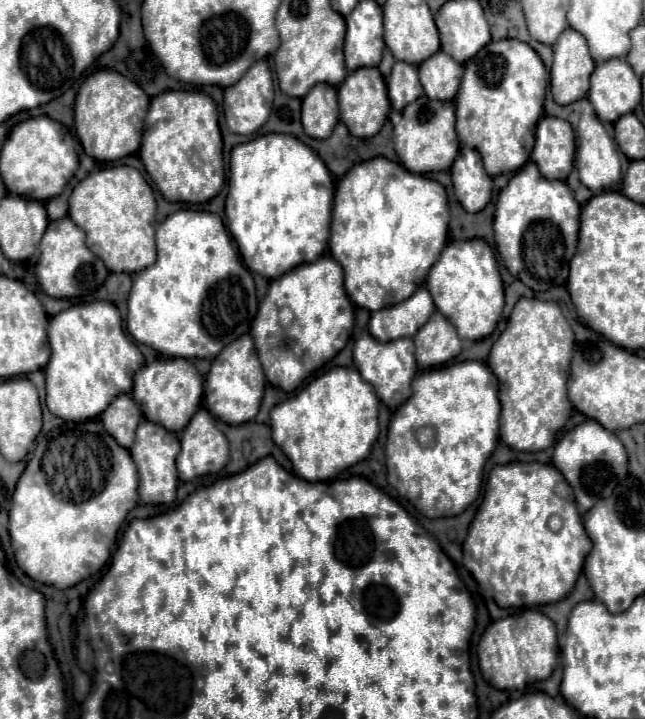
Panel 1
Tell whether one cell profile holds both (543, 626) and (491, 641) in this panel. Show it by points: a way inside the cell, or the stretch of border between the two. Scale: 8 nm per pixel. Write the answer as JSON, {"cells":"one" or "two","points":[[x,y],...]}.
{"cells":"one","points":[[542,627],[530,619],[496,626]]}

